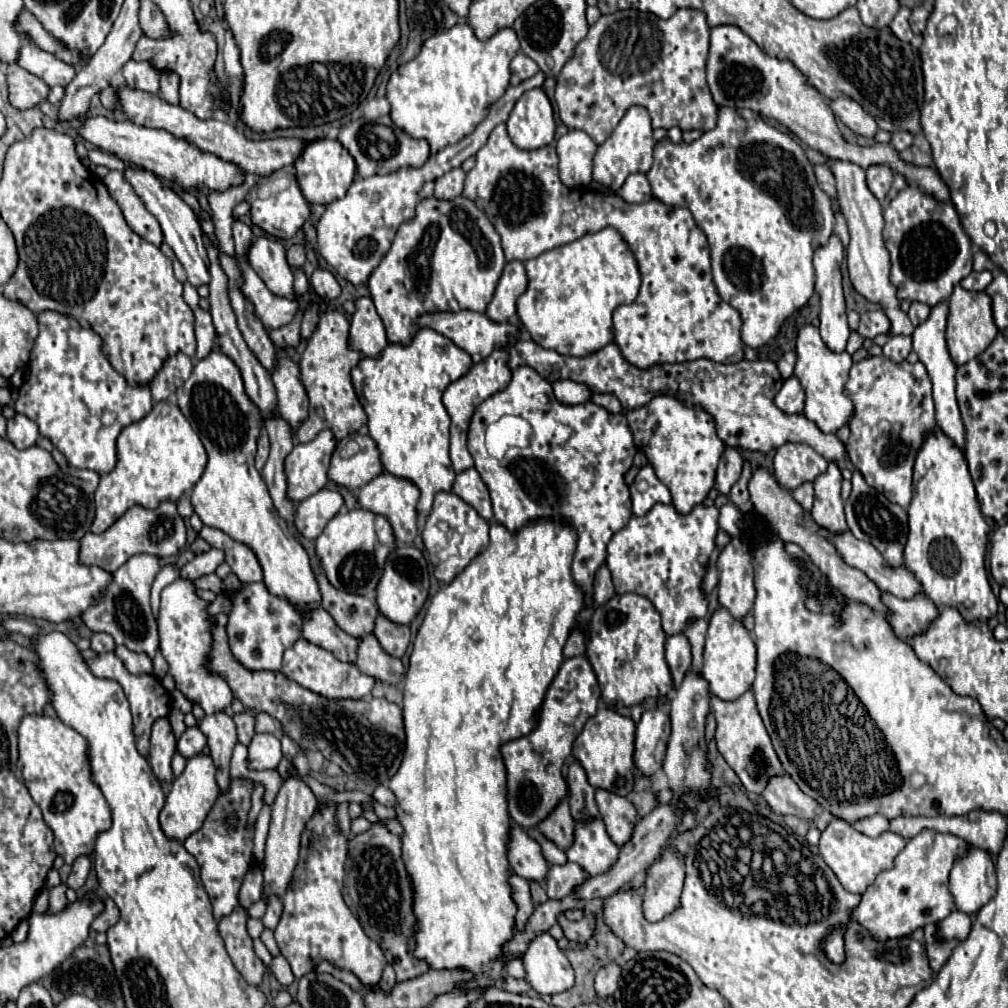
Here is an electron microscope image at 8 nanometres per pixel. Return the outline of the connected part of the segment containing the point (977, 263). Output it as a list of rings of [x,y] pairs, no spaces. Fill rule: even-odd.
[[[978,251],[973,254],[973,270],[982,271],[990,270],[993,271],[997,269],[994,263],[989,259],[989,257],[982,251]]]

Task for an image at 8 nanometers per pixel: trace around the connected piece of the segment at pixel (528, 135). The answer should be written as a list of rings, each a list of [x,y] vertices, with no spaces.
[[[543,89],[527,91],[513,107],[507,121],[509,137],[519,149],[541,149],[555,139],[553,107]]]

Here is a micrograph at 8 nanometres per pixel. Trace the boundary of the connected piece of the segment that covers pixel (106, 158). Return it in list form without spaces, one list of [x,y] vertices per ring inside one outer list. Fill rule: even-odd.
[[[98,149],[90,150],[88,153],[88,159],[92,163],[95,163],[96,166],[107,166],[108,163],[117,161],[117,159],[114,159],[111,155],[108,155]]]

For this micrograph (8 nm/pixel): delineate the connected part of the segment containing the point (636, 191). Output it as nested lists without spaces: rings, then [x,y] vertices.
[[[631,173],[625,179],[625,183],[621,185],[621,189],[617,191],[617,195],[629,203],[645,203],[653,197],[651,185],[649,185],[645,173]]]

